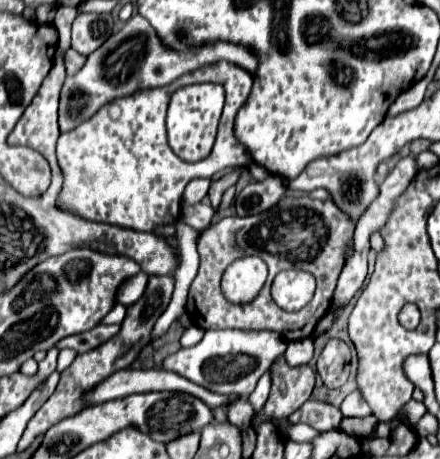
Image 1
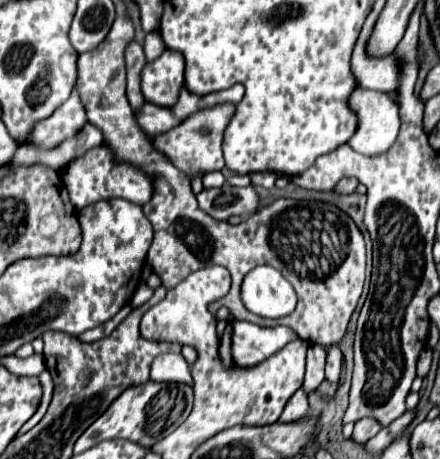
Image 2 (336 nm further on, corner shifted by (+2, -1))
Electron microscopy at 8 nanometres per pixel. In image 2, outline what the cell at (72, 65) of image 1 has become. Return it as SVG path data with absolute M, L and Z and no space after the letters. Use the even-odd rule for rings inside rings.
M115 19L109 35L99 43L99 47L79 55L75 87L79 91L79 97L85 107L89 123L101 127L105 143L113 149L115 157L119 161L139 165L141 169L145 169L153 177L153 185L155 185L153 199L147 205L143 205L143 213L147 215L147 219L151 221L153 231L155 231L155 239L151 243L149 257L147 257L147 263L153 267L153 273L161 279L165 289L173 289L175 285L179 285L179 281L183 281L193 271L209 267L209 265L221 265L221 267L229 269L233 283L231 283L231 291L223 299L219 299L209 306L213 315L221 307L227 307L233 319L249 321L259 327L285 325L285 327L293 329L297 333L297 337L307 341L309 345L311 343L323 345L323 347L337 345L345 335L349 317L357 305L357 299L361 297L363 281L365 281L365 241L363 241L363 235L361 235L359 227L355 225L355 221L331 203L297 201L297 199L277 199L271 205L261 207L257 213L253 213L251 217L247 217L239 225L231 225L227 221L215 221L213 217L203 213L197 207L197 199L191 193L191 183L187 181L187 177L183 177L165 157L161 157L153 151L151 139L139 129L135 117L133 117L133 109L125 97L125 61L123 61L125 45L131 39L133 39L131 21L129 19ZM257 265L269 265L269 267L277 269L283 277L287 277L287 281L291 281L293 289L297 291L297 299L299 299L297 309L291 315L287 315L279 321L267 321L267 319L255 317L253 313L247 313L247 309L243 309L243 303L239 301L239 285L241 285L243 277Z

